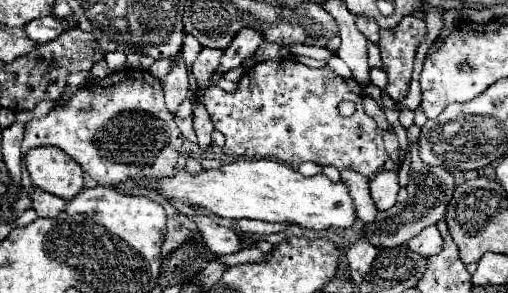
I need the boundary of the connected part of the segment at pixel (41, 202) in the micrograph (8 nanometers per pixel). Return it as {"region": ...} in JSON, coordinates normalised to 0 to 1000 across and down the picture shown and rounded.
{"region":[[[71,642],[67,662],[63,662],[63,710],[83,744],[110,744],[130,710],[130,683],[114,676],[106,662],[94,662],[94,655],[79,648],[79,642]]]}

